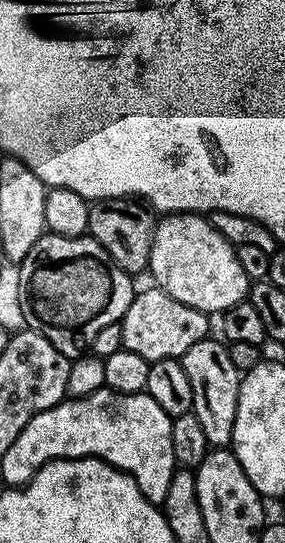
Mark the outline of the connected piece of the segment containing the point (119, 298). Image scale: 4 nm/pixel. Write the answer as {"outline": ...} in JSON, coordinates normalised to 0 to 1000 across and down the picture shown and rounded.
{"outline":[[[158,429],[84,471],[63,497],[81,599],[175,626],[242,663],[298,650],[372,597],[418,593],[470,547],[467,506],[414,494],[319,435],[235,438]]]}

